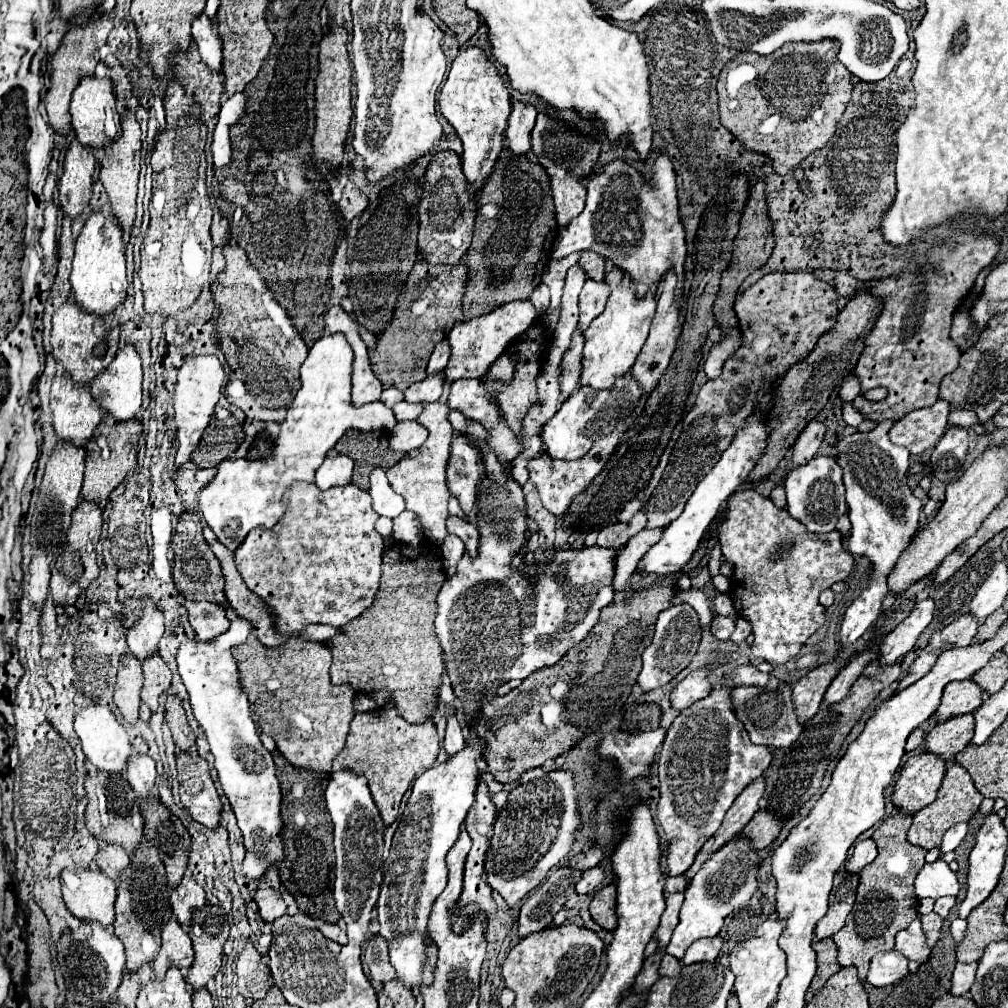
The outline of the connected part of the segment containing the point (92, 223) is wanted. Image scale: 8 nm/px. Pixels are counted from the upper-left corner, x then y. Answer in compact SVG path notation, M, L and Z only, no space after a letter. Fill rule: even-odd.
M93 213L85 223L75 243L75 259L71 271L71 289L75 303L89 315L105 317L113 313L127 299L127 277L125 277L125 253L121 241L121 227L115 217Z

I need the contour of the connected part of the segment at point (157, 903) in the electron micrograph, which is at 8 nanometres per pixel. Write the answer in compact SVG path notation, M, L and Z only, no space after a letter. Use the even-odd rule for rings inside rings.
M141 843L131 859L131 867L125 871L115 901L115 935L123 941L127 953L127 969L135 973L141 965L151 963L161 949L161 929L173 917L169 907L169 889L165 879L165 867L149 843Z

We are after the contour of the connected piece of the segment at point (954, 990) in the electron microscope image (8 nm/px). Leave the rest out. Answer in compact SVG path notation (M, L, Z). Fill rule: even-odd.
M957 963L955 971L953 971L953 977L951 977L951 995L955 997L961 997L965 995L971 985L975 983L975 971L977 971L977 963Z

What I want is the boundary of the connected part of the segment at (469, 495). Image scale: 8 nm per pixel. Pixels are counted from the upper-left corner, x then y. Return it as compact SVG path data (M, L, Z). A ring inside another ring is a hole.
M455 435L447 463L447 487L451 495L457 497L465 515L469 515L475 505L479 477L479 453L469 443L467 435Z

